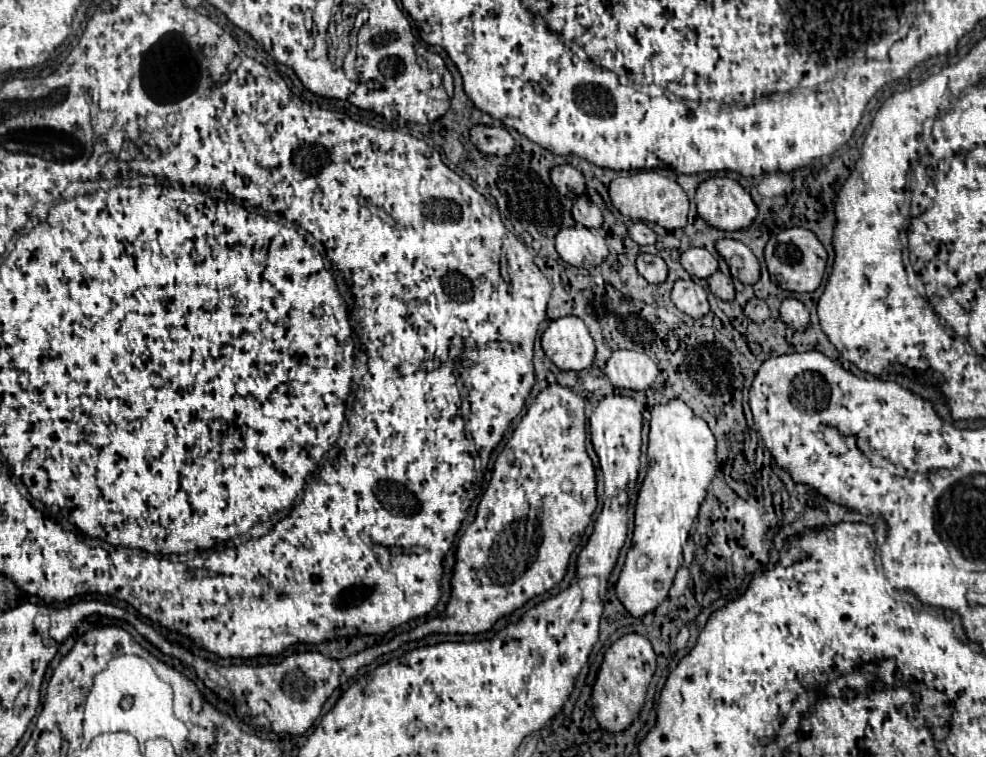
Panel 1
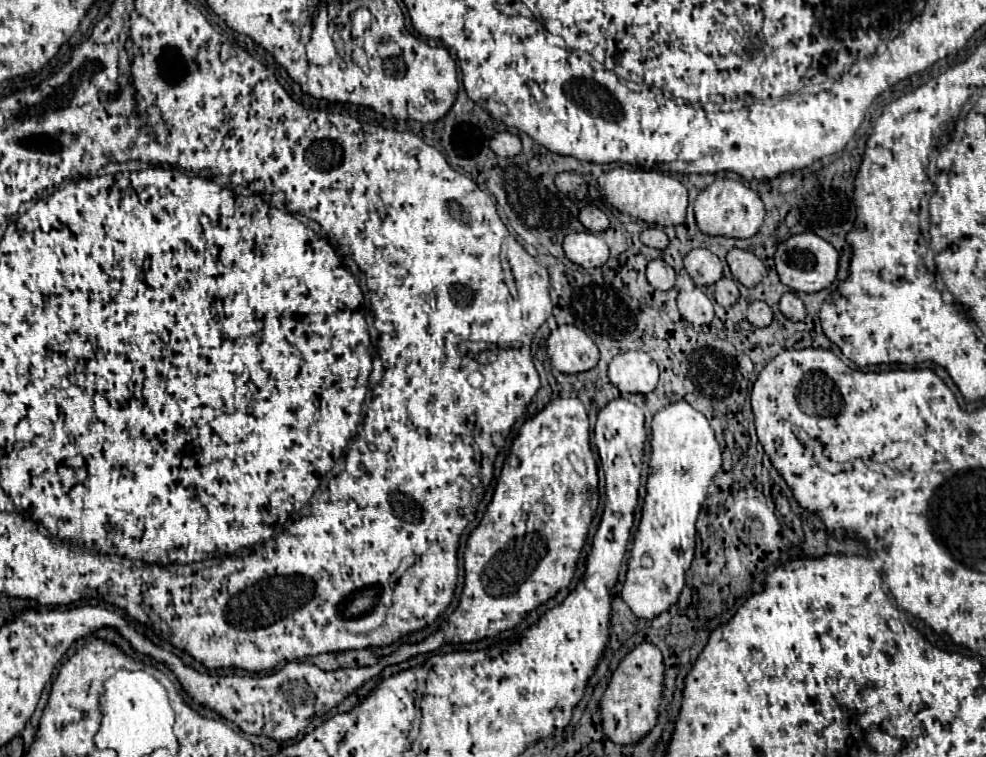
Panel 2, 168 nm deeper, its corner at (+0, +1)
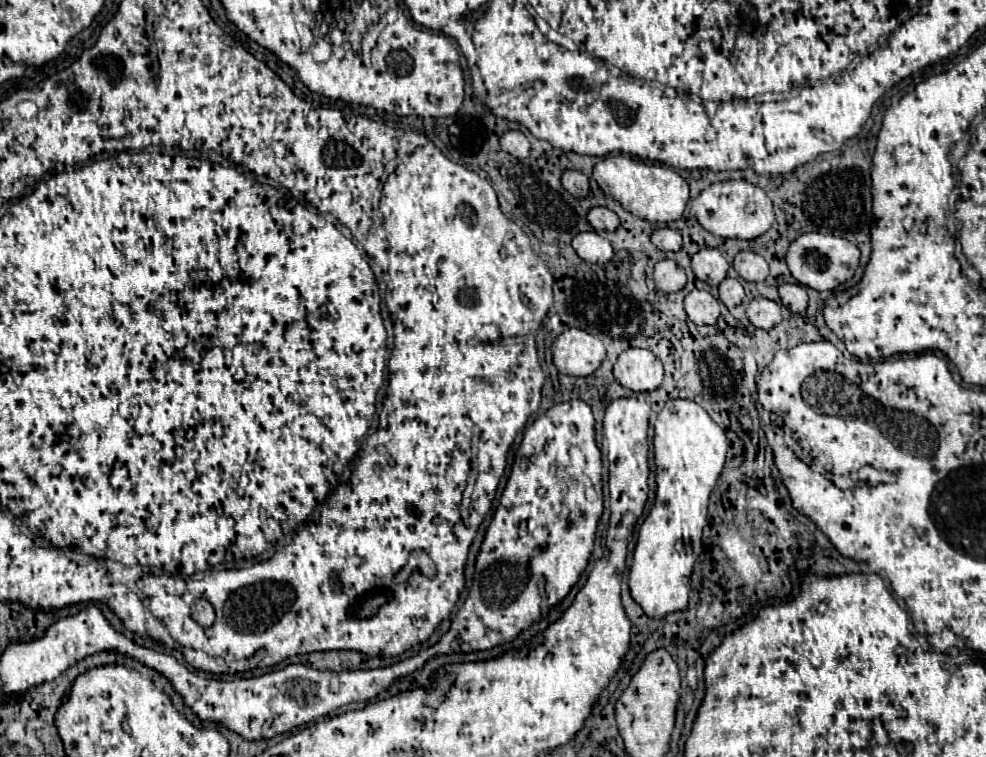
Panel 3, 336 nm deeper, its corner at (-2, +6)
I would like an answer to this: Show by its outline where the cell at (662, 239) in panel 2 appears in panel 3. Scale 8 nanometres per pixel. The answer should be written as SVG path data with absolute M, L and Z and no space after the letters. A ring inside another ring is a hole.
M669 227L655 229L653 235L651 235L651 241L661 251L677 251L681 247L681 235L677 231L669 229Z

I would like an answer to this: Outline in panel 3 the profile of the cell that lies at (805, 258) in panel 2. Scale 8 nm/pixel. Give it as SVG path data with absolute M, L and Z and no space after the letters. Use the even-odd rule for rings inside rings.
M803 233L789 245L785 261L797 283L817 291L827 291L839 287L841 283L853 277L859 263L859 249L851 241L845 241L843 237L833 237L823 233ZM813 253L815 253L815 261L813 261Z

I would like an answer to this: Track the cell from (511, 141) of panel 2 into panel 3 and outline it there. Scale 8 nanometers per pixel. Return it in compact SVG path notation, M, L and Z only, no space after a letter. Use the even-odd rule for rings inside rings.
M505 131L499 143L501 143L501 149L505 149L517 159L523 159L529 155L529 141L521 131Z

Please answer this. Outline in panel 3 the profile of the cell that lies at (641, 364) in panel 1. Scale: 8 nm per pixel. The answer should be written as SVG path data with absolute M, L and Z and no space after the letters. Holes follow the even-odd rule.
M627 349L613 367L615 379L631 391L655 391L663 381L663 363L649 349Z

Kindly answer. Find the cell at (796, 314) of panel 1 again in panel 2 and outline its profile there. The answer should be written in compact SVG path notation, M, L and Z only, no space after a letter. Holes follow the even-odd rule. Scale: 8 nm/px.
M787 292L787 294L781 296L781 300L779 300L779 310L783 312L783 316L787 316L789 320L795 320L795 322L799 322L799 320L803 320L803 318L807 316L805 304L803 304L801 298L799 298L797 294L793 294L793 292Z

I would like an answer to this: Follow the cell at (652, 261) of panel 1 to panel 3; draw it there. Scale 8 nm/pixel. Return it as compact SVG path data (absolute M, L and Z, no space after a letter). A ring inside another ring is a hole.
M663 259L655 265L655 285L665 291L665 293L673 293L683 289L687 277L685 271L671 259Z

